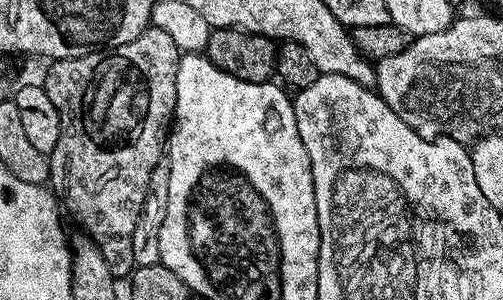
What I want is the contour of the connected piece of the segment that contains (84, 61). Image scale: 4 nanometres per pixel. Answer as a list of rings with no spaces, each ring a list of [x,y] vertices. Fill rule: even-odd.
[[[151,25],[134,41],[73,59],[57,59],[48,76],[42,79],[58,117],[62,117],[62,137],[50,156],[50,183],[55,194],[62,197],[65,208],[76,214],[83,234],[98,245],[113,277],[131,276],[134,261],[134,225],[142,213],[150,177],[166,155],[166,140],[176,114],[176,82],[182,52],[162,29]]]

